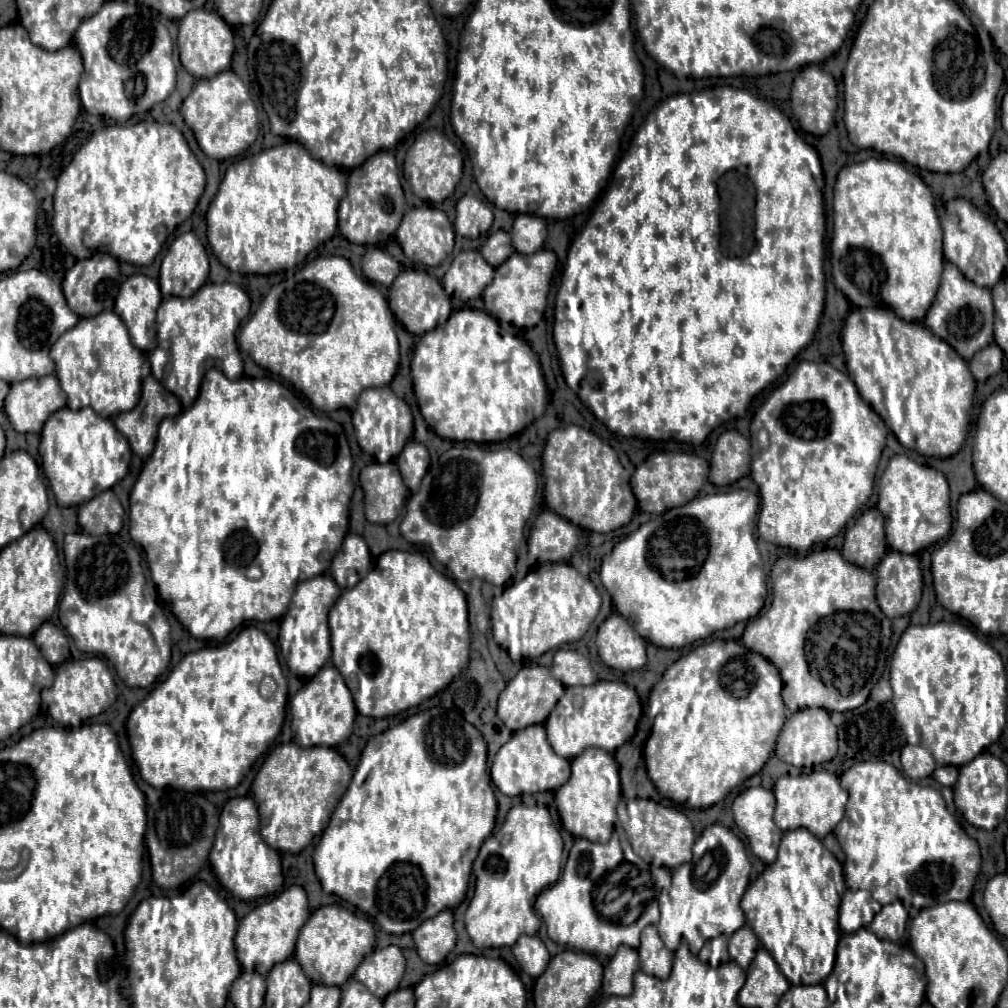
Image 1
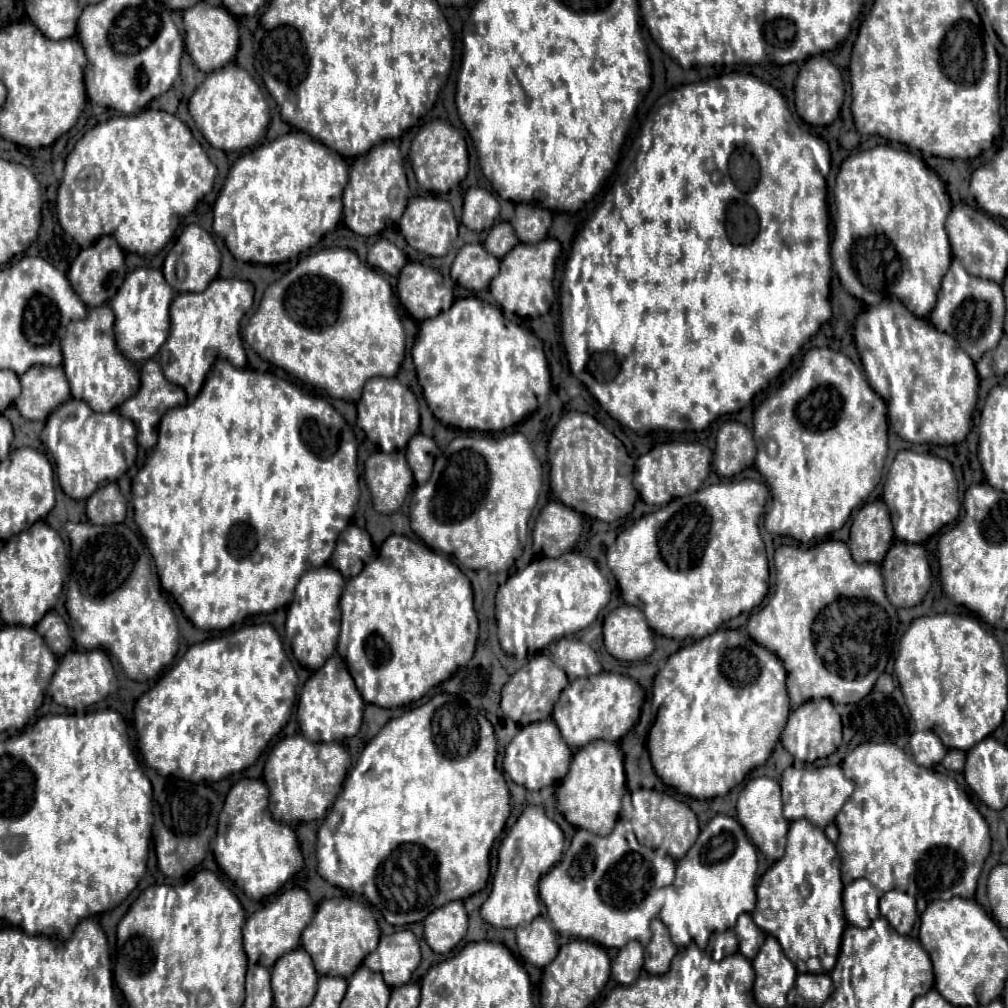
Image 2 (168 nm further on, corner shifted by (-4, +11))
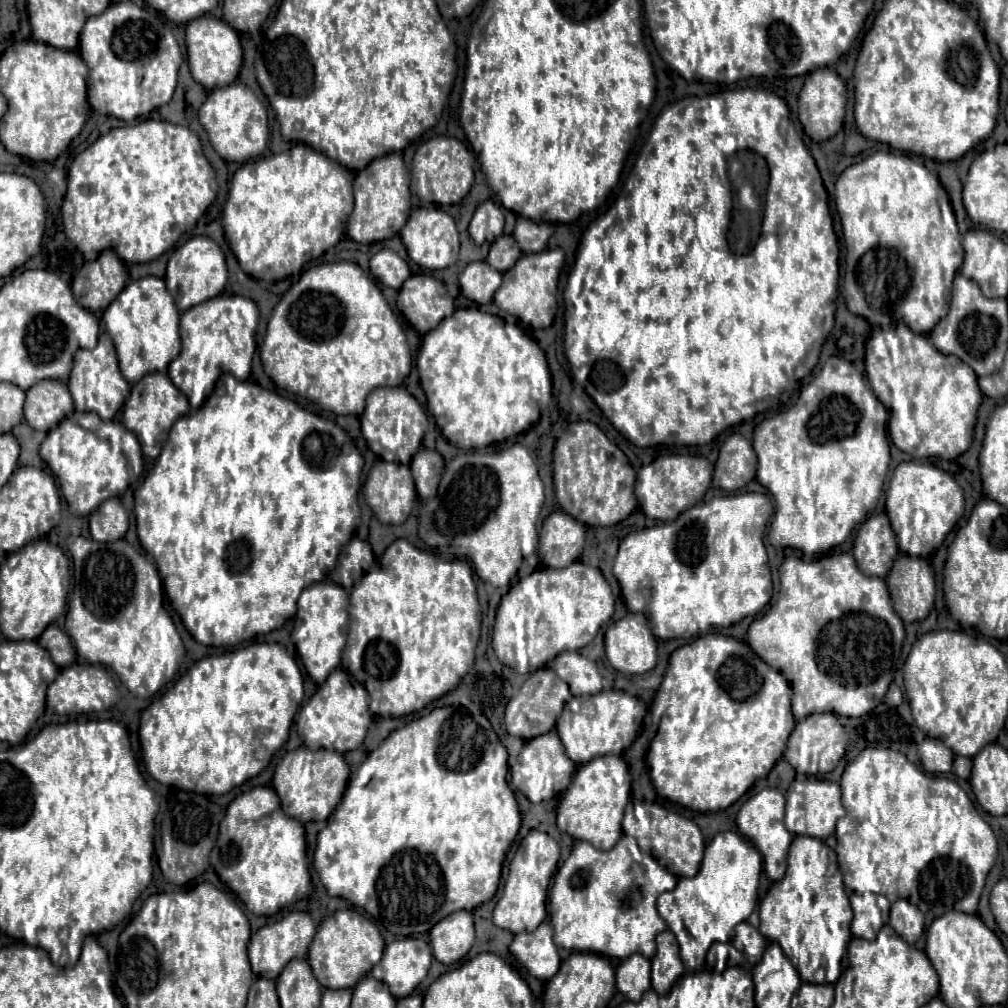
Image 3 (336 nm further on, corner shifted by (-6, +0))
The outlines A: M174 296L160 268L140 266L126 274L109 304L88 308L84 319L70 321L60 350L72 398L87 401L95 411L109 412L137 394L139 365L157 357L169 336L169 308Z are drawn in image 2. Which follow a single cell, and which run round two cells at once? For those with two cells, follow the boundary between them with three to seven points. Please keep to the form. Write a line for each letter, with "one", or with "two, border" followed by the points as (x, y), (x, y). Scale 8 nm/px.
A: two, border (109, 304), (114, 314), (113, 331), (116, 345), (133, 363), (138, 365)

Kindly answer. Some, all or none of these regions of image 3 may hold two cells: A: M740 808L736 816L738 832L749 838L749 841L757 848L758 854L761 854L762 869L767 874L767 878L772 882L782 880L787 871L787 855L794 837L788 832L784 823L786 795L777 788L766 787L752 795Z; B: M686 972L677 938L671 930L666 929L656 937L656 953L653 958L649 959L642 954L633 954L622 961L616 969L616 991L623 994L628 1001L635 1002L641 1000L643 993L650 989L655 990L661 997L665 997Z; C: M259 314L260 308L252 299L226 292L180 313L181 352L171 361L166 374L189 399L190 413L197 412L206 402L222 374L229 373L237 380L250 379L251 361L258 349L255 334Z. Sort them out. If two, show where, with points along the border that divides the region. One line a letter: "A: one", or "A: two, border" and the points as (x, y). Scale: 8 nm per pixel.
A: one
B: two, border (650, 958), (650, 986), (652, 988)
C: one

